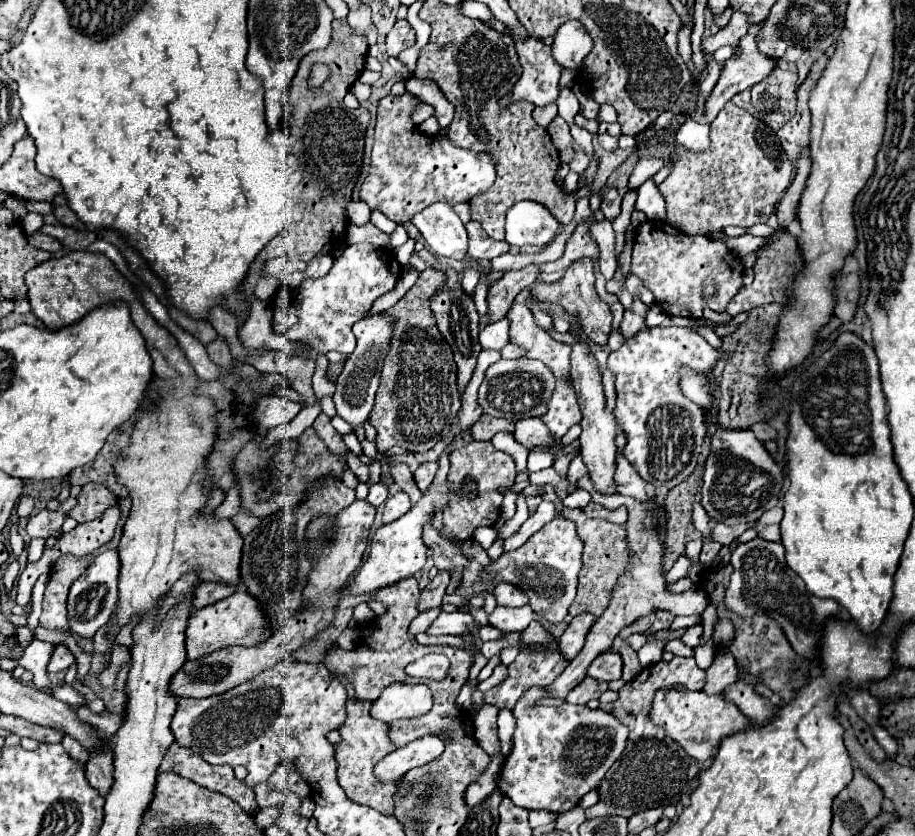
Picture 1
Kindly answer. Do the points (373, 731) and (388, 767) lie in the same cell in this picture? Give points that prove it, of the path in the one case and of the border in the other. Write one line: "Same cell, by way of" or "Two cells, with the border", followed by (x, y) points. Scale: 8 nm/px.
Two cells, with the border (396, 748), (394, 752), (391, 752), (375, 766), (374, 773), (377, 775), (377, 778), (383, 779), (385, 782), (396, 780), (399, 776), (404, 776)

